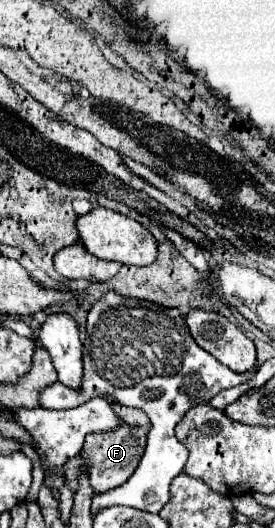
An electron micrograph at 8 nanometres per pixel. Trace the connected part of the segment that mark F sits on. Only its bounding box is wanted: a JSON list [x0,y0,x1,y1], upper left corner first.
[81,404,151,494]

